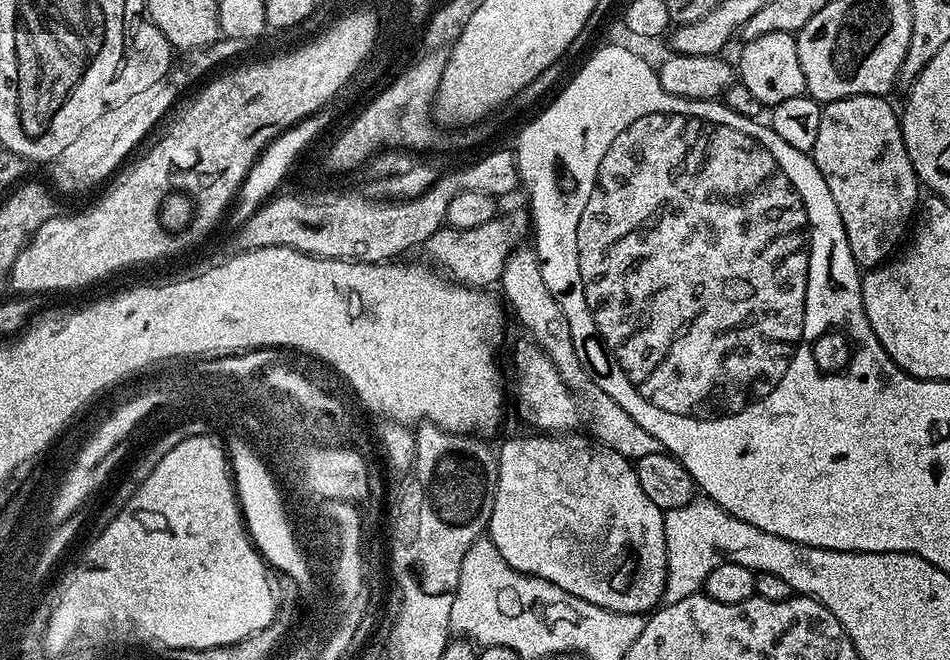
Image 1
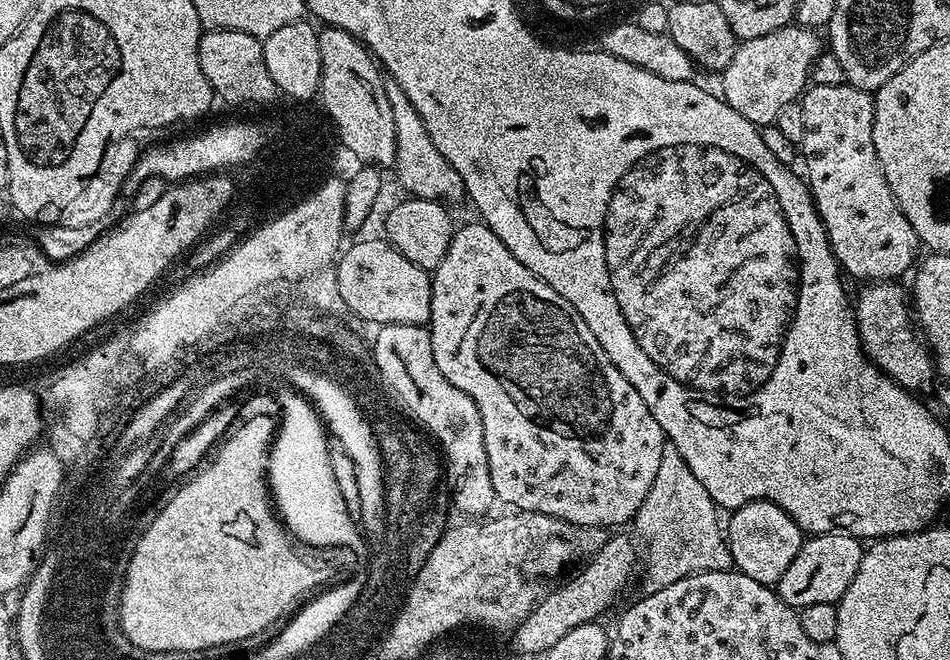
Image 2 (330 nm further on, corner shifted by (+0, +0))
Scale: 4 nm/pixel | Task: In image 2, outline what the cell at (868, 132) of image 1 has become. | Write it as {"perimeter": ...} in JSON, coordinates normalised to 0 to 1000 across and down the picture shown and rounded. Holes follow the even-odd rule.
{"perimeter":[[[892,124],[882,130],[855,127],[845,141],[841,156],[848,183],[848,203],[840,221],[844,232],[844,248],[846,242],[846,255],[851,259],[848,277],[855,303],[859,308],[859,318],[863,323],[863,333],[867,339],[881,400],[904,427],[946,426],[946,418],[954,417],[956,411],[957,417],[961,411],[969,386],[971,371],[962,342],[958,342],[958,330],[954,330],[954,324],[945,312],[920,227],[922,153],[919,141],[900,133]]]}

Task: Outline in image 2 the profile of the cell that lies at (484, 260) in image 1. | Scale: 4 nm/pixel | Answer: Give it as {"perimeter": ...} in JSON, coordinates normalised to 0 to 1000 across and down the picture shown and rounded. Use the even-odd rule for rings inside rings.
{"perimeter":[[[399,361],[400,364],[379,364],[376,370],[371,370],[361,377],[357,383],[354,394],[356,417],[357,417],[357,442],[362,445],[362,453],[366,455],[366,461],[371,462],[376,473],[382,474],[383,480],[389,482],[402,491],[440,491],[443,494],[449,492],[455,482],[455,421],[452,408],[442,406],[436,397],[432,397],[432,391],[427,391],[421,383],[416,373],[409,370],[407,362]]]}

